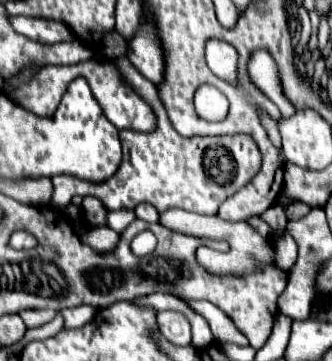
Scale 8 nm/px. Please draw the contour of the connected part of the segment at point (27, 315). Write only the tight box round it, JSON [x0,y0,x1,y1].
[19,309,55,329]

